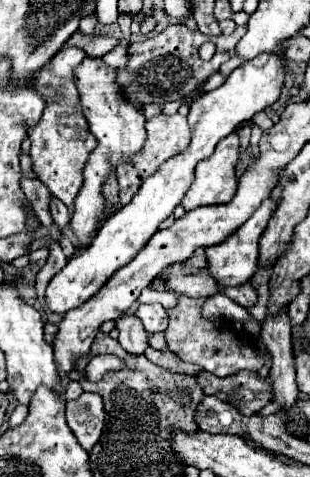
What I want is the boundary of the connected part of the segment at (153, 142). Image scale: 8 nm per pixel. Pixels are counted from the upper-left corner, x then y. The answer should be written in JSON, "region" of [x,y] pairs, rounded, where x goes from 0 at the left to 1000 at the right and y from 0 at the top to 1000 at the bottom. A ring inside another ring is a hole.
{"region":[[[503,241],[484,254],[471,254],[471,304],[458,308],[458,321],[445,321],[445,329],[432,329],[432,346],[394,346],[394,354],[381,354],[381,388],[387,396],[413,396],[413,392],[452,392],[529,338],[542,338],[548,329],[587,321],[619,291],[619,275],[600,258],[600,245],[587,241]]]}

